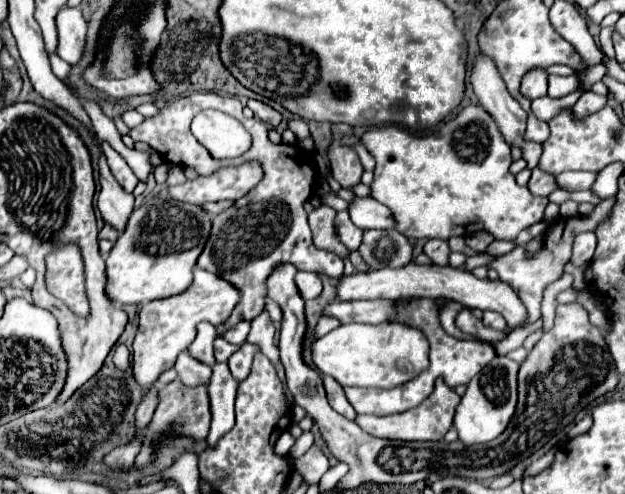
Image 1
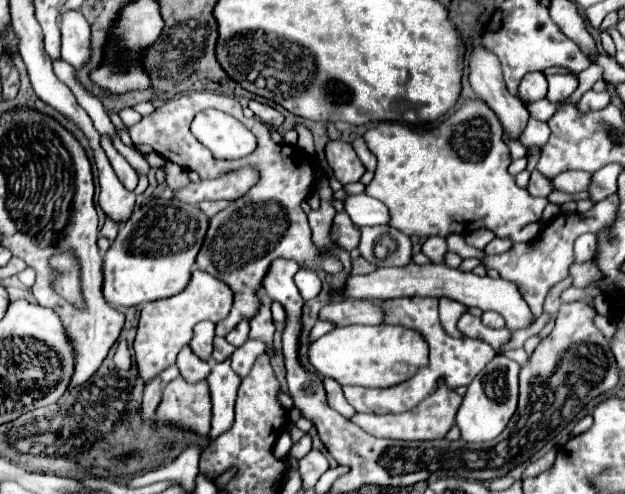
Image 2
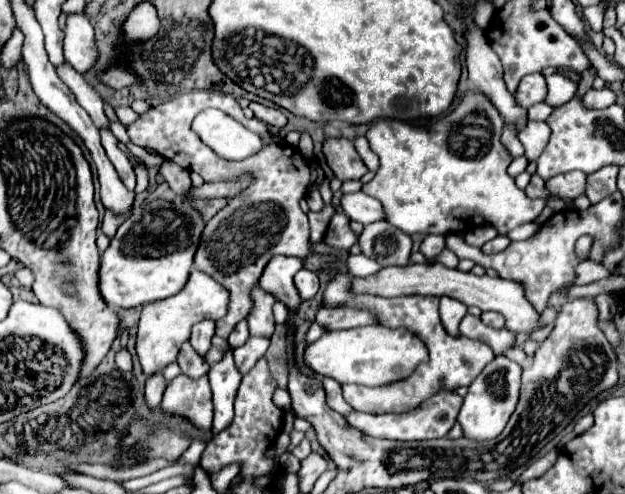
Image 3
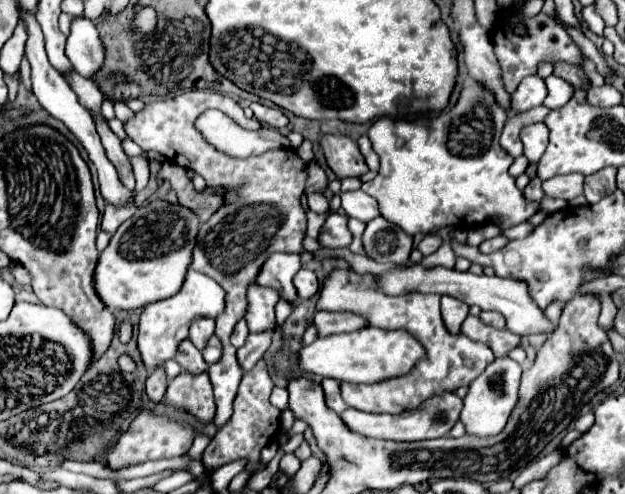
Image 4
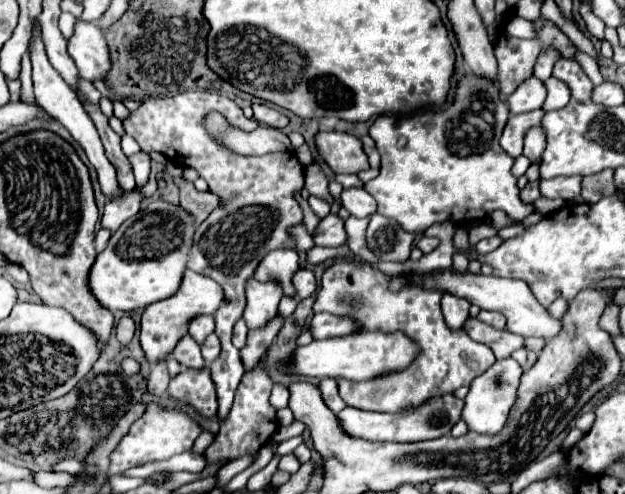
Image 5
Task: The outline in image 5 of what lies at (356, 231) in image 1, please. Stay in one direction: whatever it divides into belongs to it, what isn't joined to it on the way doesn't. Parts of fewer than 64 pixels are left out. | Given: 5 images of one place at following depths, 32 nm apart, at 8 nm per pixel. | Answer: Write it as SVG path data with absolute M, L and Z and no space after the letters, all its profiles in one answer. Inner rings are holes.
M328 214L326 218L322 218L314 230L314 246L344 246L346 244L346 230L344 230L344 220L340 220L334 214Z

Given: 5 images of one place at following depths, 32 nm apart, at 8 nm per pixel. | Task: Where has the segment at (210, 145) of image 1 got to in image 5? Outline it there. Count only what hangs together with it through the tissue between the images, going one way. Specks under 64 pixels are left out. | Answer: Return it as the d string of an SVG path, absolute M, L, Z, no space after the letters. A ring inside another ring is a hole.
M212 112L206 118L206 128L212 136L216 136L224 146L232 152L248 156L248 154L266 154L266 152L288 152L291 142L282 132L268 126L258 126L254 132L242 132L238 128L228 128L230 124L218 114Z

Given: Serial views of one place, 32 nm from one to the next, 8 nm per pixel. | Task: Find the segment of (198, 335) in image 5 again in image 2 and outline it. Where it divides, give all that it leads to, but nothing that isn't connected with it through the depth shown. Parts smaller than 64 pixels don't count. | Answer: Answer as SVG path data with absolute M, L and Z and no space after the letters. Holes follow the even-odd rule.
M200 322L194 328L194 338L190 348L194 350L194 354L202 360L210 360L210 352L212 352L212 338L214 338L214 324L212 322Z

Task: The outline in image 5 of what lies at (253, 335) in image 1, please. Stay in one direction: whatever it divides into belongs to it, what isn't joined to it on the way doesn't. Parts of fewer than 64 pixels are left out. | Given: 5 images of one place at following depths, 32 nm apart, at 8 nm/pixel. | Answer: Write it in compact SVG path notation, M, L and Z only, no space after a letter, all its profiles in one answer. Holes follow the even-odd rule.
M250 278L246 284L246 308L242 314L248 328L260 328L270 318L274 318L282 296L284 296L284 290L278 280L258 282Z

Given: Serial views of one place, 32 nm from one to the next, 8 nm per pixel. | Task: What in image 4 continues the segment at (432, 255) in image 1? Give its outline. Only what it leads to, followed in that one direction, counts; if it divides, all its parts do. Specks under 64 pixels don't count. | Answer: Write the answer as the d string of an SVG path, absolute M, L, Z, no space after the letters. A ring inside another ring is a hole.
M424 236L424 238L420 240L420 244L418 244L418 250L420 250L424 256L428 256L428 254L436 252L438 246L440 246L440 238L438 238L438 236Z

